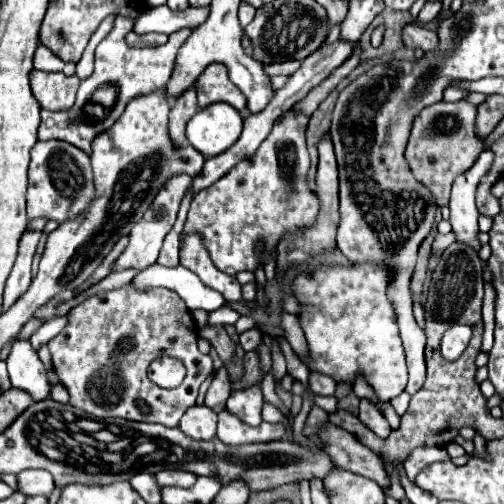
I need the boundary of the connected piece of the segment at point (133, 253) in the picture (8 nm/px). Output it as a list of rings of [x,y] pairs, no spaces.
[[[176,176],[176,180],[168,180],[168,184],[164,184],[164,188],[158,192],[156,200],[152,202],[152,208],[148,208],[148,212],[142,216],[142,220],[132,228],[132,232],[130,232],[130,244],[114,260],[112,272],[122,272],[122,270],[130,270],[130,268],[142,270],[142,268],[146,268],[146,266],[150,266],[150,264],[156,262],[158,252],[162,248],[162,240],[170,232],[170,228],[174,226],[180,200],[184,198],[184,194],[190,188],[190,184],[192,184],[192,178],[190,176]]]

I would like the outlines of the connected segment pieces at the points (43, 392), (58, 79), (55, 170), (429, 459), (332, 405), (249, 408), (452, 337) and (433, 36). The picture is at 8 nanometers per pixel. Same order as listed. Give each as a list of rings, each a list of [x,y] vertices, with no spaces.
[[[16,338],[10,344],[10,354],[6,358],[8,374],[14,388],[22,388],[32,394],[34,400],[46,400],[50,392],[50,382],[46,378],[46,368],[40,362],[30,340]]]
[[[32,70],[30,86],[32,86],[34,98],[38,100],[40,108],[52,110],[52,112],[64,112],[74,106],[80,78],[76,74],[66,76],[64,72]]]
[[[62,140],[36,142],[32,148],[32,162],[28,170],[28,218],[46,218],[58,224],[66,220],[78,220],[90,206],[96,186],[92,176],[90,156]]]
[[[418,448],[412,452],[412,456],[404,462],[404,470],[406,476],[412,484],[416,484],[416,476],[420,470],[424,470],[426,466],[438,462],[438,460],[448,460],[448,452],[446,448]]]
[[[313,394],[313,399],[314,403],[327,413],[332,413],[337,410],[337,399],[335,396],[319,396]]]
[[[256,384],[248,390],[234,390],[226,402],[226,408],[242,418],[250,426],[258,426],[262,422],[262,391],[260,384]]]
[[[452,326],[448,332],[442,336],[442,356],[444,360],[456,360],[462,356],[470,342],[470,328],[468,326]]]
[[[410,22],[402,28],[402,40],[408,48],[422,48],[424,52],[432,52],[438,46],[438,34],[426,28],[420,28],[416,22]]]

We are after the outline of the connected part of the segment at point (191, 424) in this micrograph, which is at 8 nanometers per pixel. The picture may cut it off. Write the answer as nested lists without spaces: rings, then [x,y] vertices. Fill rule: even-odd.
[[[206,404],[188,408],[178,424],[178,428],[194,440],[212,440],[216,436],[216,426],[218,426],[218,414]]]

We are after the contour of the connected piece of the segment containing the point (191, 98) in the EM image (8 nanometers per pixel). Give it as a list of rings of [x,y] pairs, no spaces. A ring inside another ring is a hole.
[[[192,84],[186,92],[182,92],[174,102],[172,102],[172,112],[170,112],[170,124],[168,130],[172,132],[172,140],[178,144],[188,144],[186,140],[186,124],[188,120],[198,112],[198,100],[196,100],[196,84]]]

